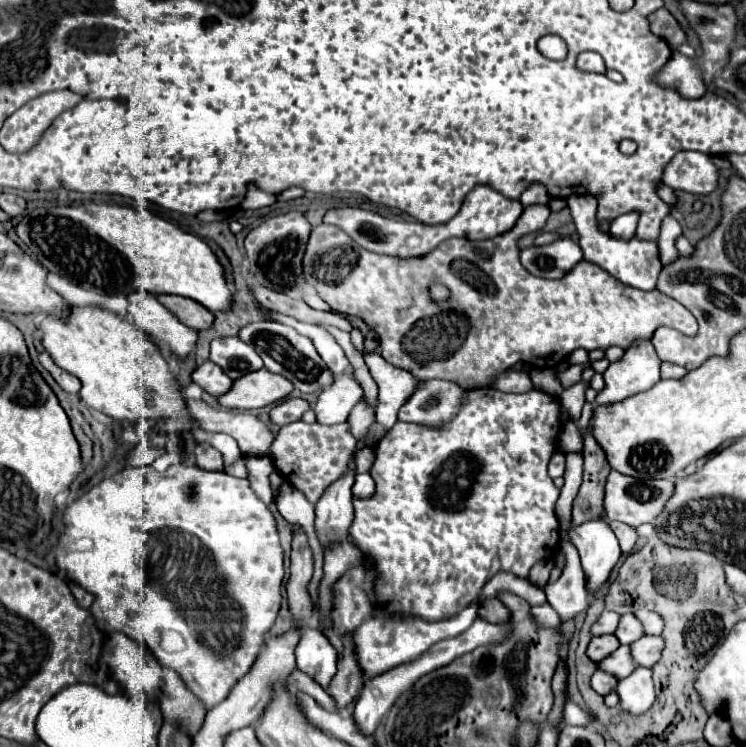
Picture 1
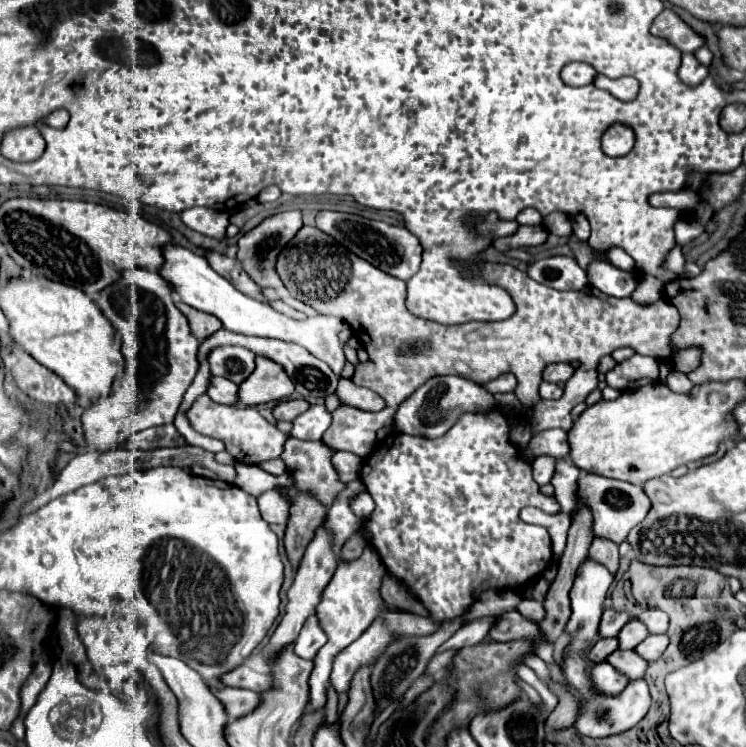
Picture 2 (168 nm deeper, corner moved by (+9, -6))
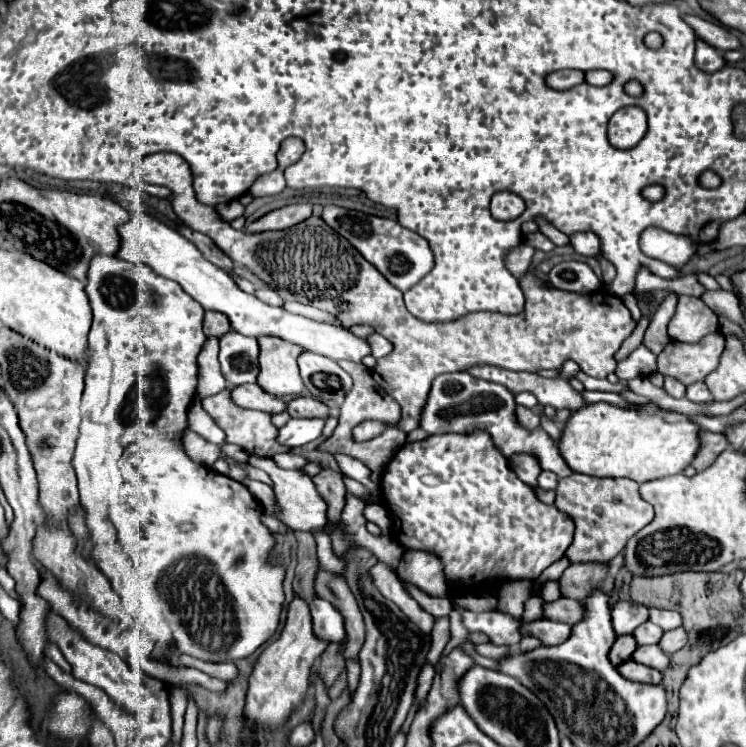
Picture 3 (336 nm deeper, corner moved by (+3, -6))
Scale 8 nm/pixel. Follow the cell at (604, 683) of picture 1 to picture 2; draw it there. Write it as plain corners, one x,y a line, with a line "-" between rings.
600,662
592,668
592,682
598,692
608,694
608,696
616,696
628,686
630,680
628,680
628,676
620,674
612,664

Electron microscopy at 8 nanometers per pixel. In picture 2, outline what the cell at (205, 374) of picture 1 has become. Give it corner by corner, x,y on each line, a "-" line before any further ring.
212,376
208,386
208,396
218,404
238,404
238,384
228,382
228,378

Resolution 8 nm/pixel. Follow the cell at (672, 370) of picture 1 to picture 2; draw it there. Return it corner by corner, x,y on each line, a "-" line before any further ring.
672,372
668,376
666,384
668,384
668,388
672,388
674,392
680,392
680,394
686,394
686,392
690,392
694,388
694,384
688,380
688,376
680,374
680,372

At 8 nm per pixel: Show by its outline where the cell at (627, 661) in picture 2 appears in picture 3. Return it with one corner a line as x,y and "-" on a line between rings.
656,644
654,646
638,646
634,650
634,662
640,662
644,666
650,666
654,670
664,670
668,666
668,654
664,654

